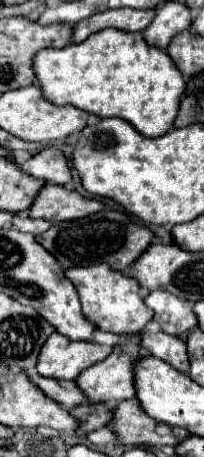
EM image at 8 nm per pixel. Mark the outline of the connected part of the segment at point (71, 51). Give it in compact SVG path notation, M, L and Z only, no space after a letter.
M103 29L83 43L71 43L63 49L43 49L35 55L33 61L37 81L43 89L43 95L57 105L75 105L83 111L95 113L99 117L121 117L129 121L145 137L161 137L171 127L179 113L181 95L185 93L185 81L181 71L175 67L171 57L157 47L147 45L141 31L115 31Z

